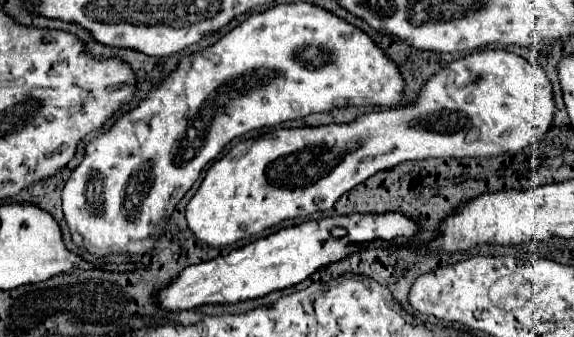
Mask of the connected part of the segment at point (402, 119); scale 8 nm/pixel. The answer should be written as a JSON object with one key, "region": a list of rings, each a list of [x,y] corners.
{"region":[[[482,50],[464,56],[440,74],[432,76],[418,100],[394,110],[368,112],[358,122],[328,124],[318,128],[278,128],[260,138],[238,142],[226,156],[216,160],[186,206],[186,220],[192,234],[208,246],[220,248],[256,236],[288,218],[312,216],[330,210],[336,200],[380,170],[406,160],[424,158],[496,158],[518,154],[536,138],[546,136],[554,122],[552,84],[542,68],[508,50]]]}

